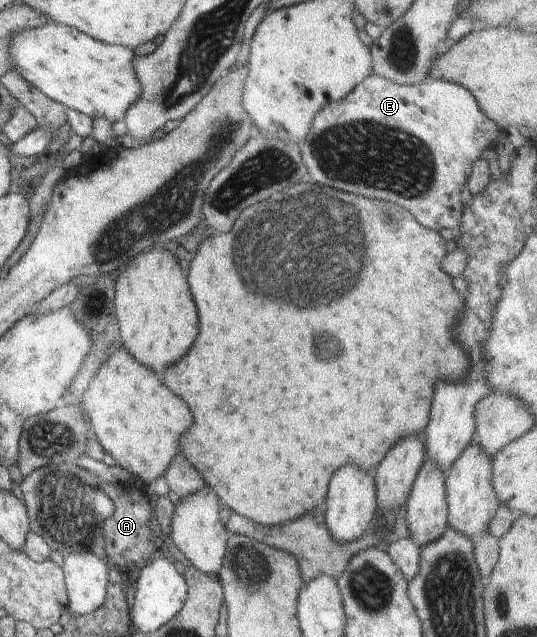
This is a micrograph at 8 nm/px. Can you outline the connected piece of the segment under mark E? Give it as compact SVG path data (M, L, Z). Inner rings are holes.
M372 74L342 100L326 104L314 116L299 148L310 172L309 179L314 182L338 190L348 186L344 192L394 202L406 208L418 224L439 232L442 228L459 228L463 210L460 188L467 183L472 164L486 148L497 148L504 133L496 122L484 116L470 91L453 81L429 75L419 84L403 86Z

